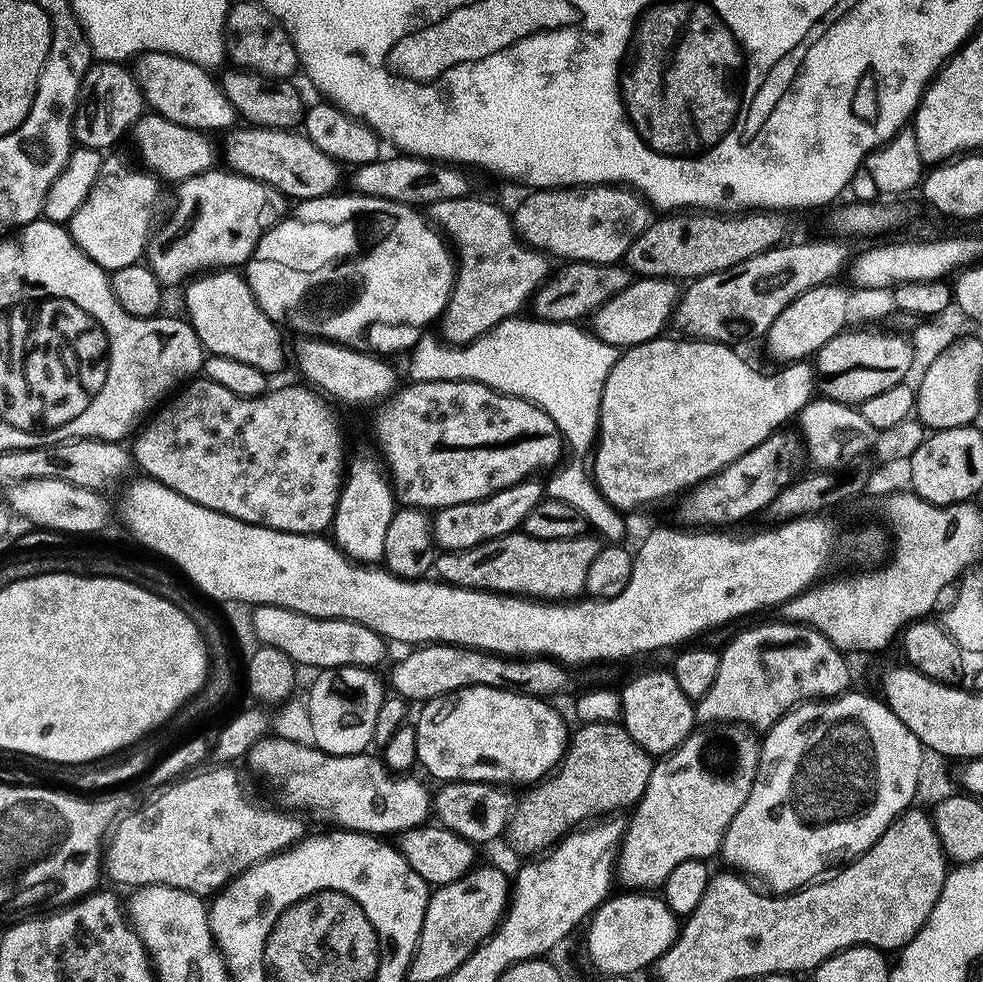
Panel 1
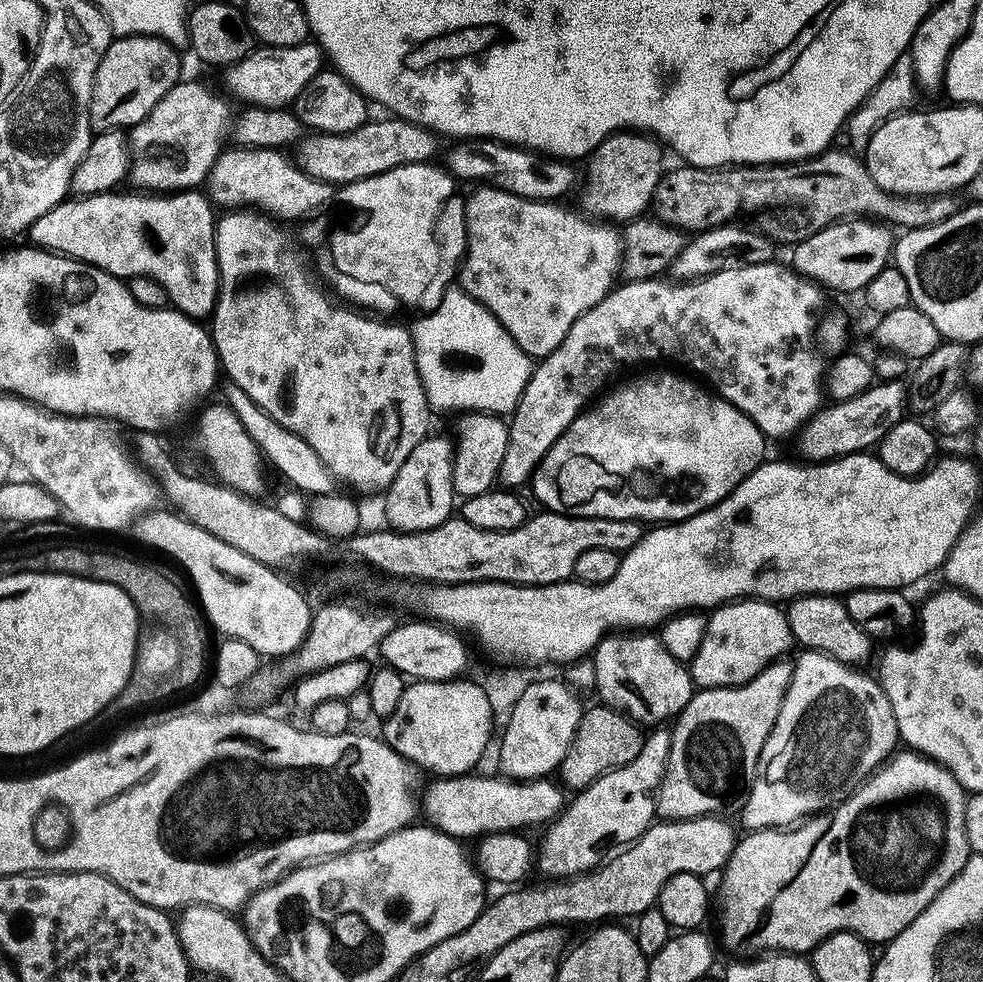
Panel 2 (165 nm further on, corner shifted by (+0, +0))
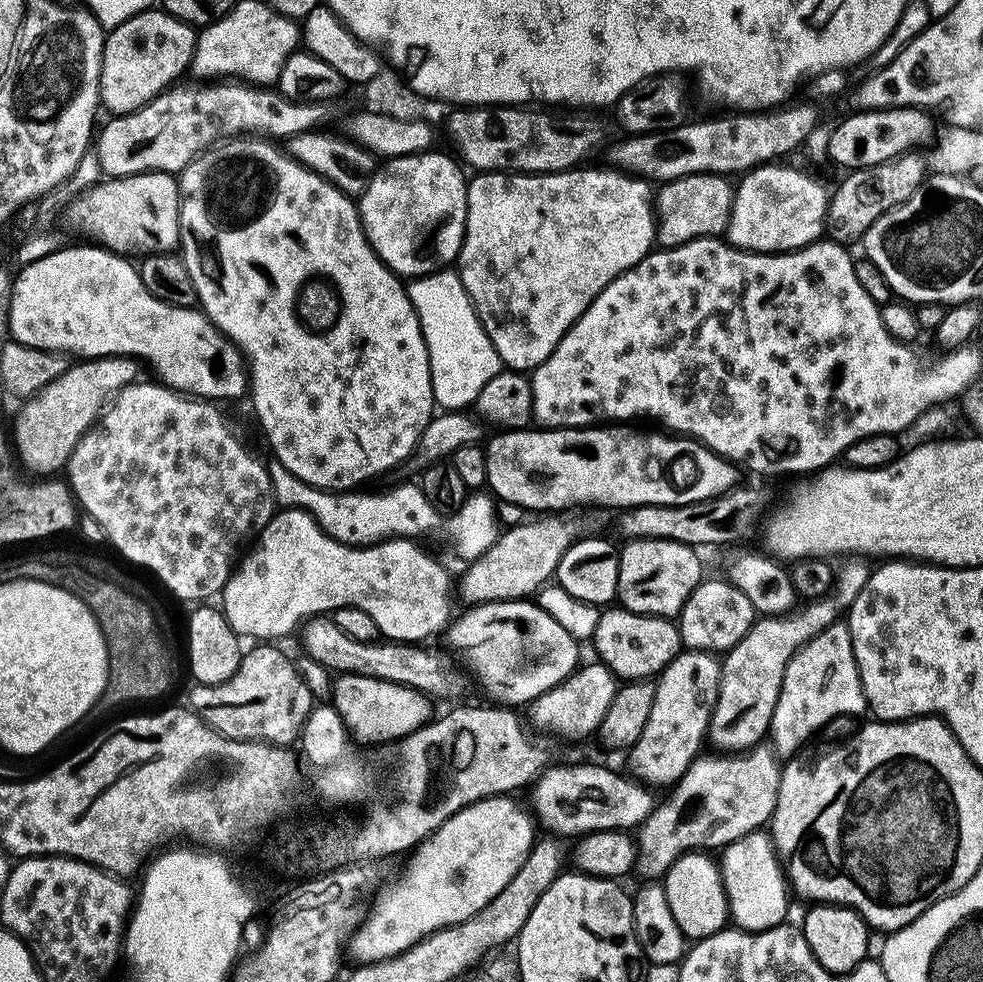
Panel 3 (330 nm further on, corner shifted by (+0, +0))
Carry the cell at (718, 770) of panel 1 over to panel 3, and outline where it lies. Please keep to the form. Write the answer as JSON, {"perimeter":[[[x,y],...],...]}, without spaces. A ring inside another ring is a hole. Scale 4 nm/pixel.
{"perimeter":[[[852,558],[844,569],[834,576],[832,591],[818,600],[797,607],[786,616],[765,616],[730,650],[722,660],[722,682],[716,708],[712,711],[712,724],[708,727],[708,740],[720,754],[739,754],[749,748],[759,748],[771,733],[774,710],[778,710],[778,698],[782,694],[782,682],[786,682],[786,670],[790,662],[818,634],[830,626],[841,623],[851,612],[858,594],[866,590],[874,571],[864,558]]]}

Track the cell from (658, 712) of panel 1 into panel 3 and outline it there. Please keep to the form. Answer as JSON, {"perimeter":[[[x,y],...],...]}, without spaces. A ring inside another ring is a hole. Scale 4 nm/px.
{"perimeter":[[[619,606],[603,613],[594,637],[595,644],[600,655],[597,656],[599,663],[608,667],[620,682],[648,682],[659,677],[682,651],[680,629],[673,621],[660,620],[657,616],[639,616]]]}

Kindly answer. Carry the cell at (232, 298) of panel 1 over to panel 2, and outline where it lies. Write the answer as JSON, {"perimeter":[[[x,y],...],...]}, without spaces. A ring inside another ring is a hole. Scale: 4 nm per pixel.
{"perimeter":[[[189,190],[175,194],[143,194],[144,196],[116,196],[120,194],[105,194],[103,196],[86,196],[73,199],[71,202],[59,204],[54,211],[46,214],[30,229],[31,243],[41,250],[55,252],[61,256],[70,256],[74,260],[81,260],[83,264],[93,264],[95,268],[101,268],[103,272],[108,272],[116,276],[119,280],[130,281],[135,276],[148,276],[151,280],[157,280],[164,287],[171,307],[184,313],[185,316],[192,317],[200,322],[211,317],[216,311],[216,298],[220,286],[220,264],[216,261],[216,226],[218,223],[217,213],[212,213],[214,204],[207,195],[203,196],[203,191]]]}

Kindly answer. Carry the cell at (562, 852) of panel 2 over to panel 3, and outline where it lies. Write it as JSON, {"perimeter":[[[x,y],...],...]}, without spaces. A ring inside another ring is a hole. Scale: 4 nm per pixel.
{"perimeter":[[[681,651],[676,661],[664,672],[661,672],[656,684],[656,697],[654,698],[654,710],[650,710],[650,718],[653,722],[659,720],[676,720],[676,740],[664,740],[660,732],[649,730],[645,732],[644,738],[636,743],[630,750],[632,756],[628,764],[632,767],[631,775],[639,783],[651,786],[653,789],[671,789],[679,784],[680,780],[690,770],[690,766],[701,755],[700,747],[708,740],[708,727],[712,724],[712,711],[716,708],[720,683],[722,682],[722,664],[711,652],[689,652]]]}

